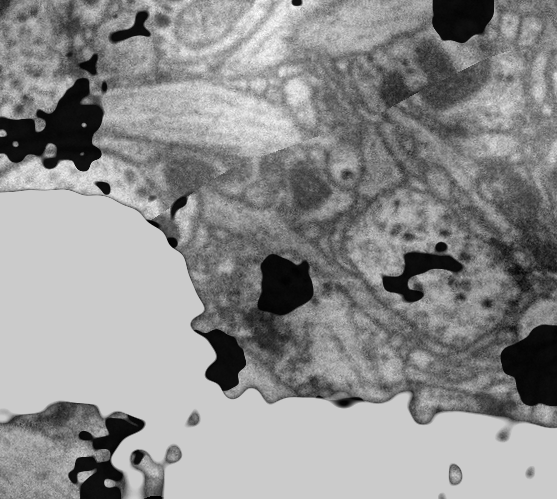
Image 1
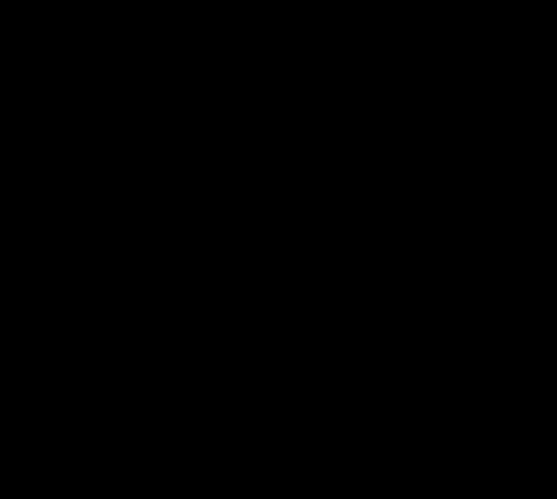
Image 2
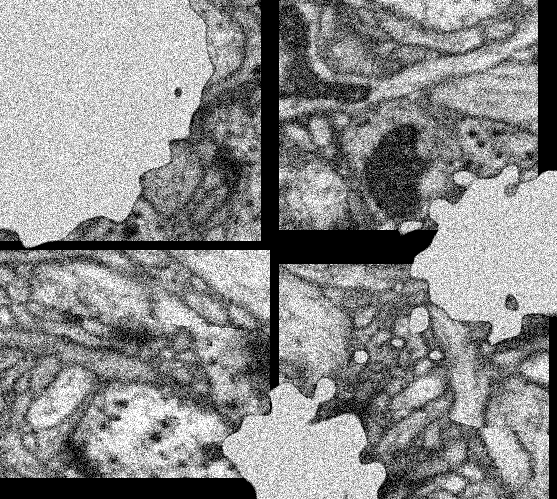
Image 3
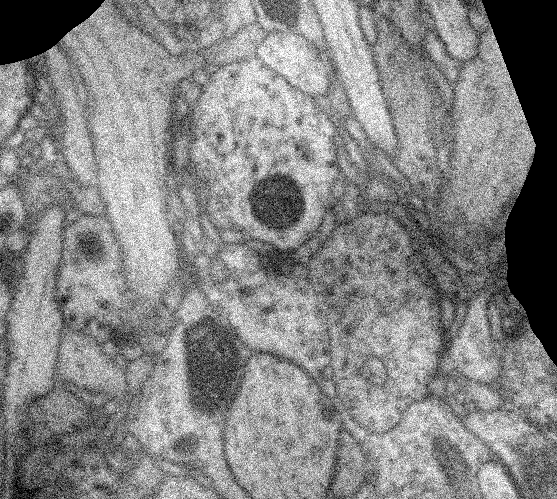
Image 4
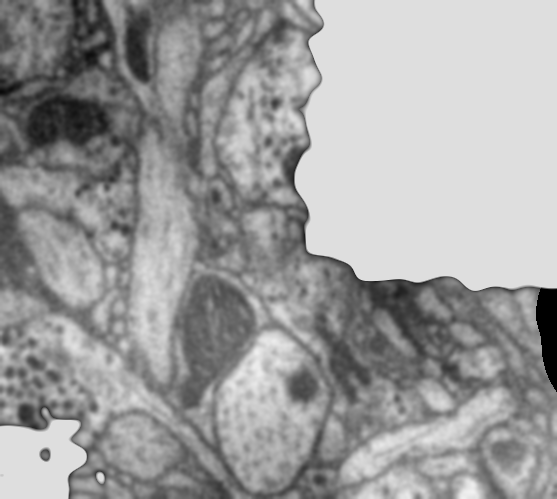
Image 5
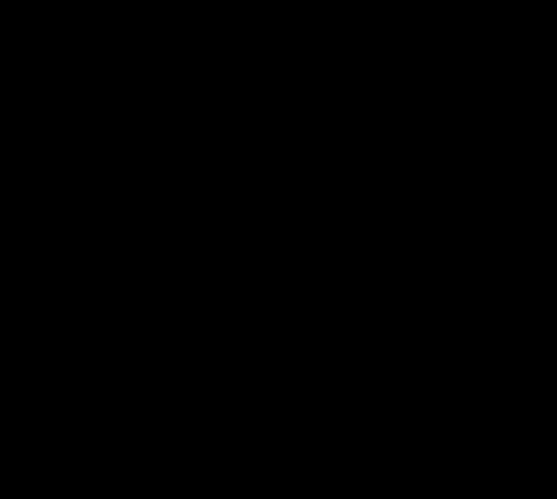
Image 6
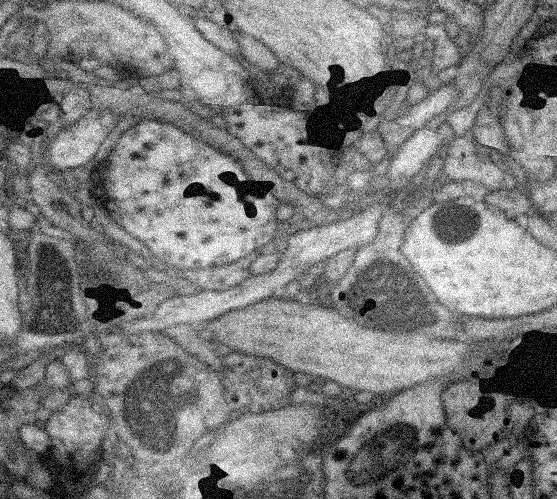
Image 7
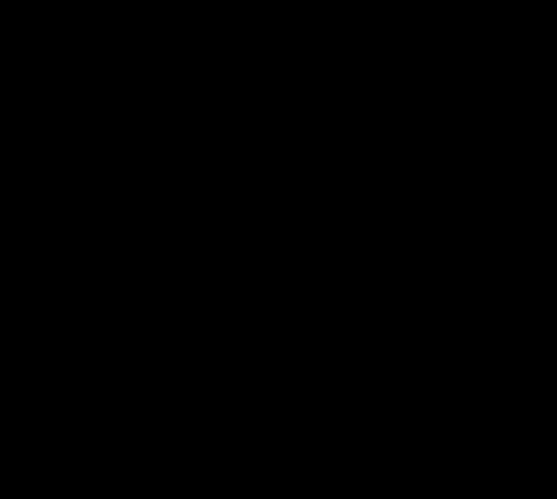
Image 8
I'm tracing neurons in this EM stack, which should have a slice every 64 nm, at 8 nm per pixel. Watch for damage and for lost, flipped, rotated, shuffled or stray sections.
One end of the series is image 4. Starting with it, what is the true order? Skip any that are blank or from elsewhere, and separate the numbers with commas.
4, 5, 3, 7, 1

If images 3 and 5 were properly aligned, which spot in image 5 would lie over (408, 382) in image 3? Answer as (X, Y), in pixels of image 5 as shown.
(434, 373)

